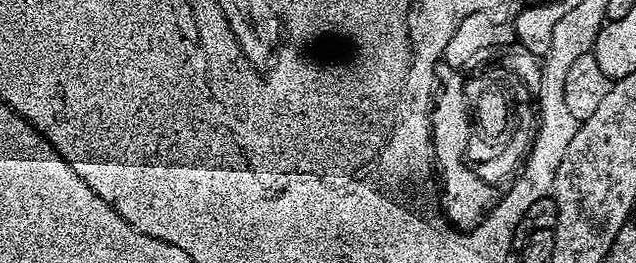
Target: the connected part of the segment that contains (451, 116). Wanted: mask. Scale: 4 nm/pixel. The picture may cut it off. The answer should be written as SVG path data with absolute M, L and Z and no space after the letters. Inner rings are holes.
M439 97L437 103L439 109L435 109L435 149L439 149L439 161L443 161L443 177L447 177L447 213L451 213L451 225L447 225L447 232L454 232L454 236L467 237L477 233L482 225L486 225L487 221L494 217L494 209L489 205L493 201L493 191L481 185L475 177L471 177L469 171L461 169L461 151L469 132L466 127L466 114L463 113L466 105L451 105L451 97Z

